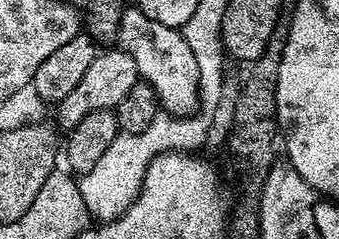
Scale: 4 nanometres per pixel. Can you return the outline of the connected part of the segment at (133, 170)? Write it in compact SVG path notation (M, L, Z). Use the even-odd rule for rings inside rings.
M158 114L150 126L139 134L127 137L128 148L124 148L125 137L116 136L114 142L102 154L102 159L92 170L83 173L78 180L80 193L86 203L89 215L99 223L116 220L140 196L144 184L145 172L153 158L165 152L182 152L185 154L196 150L204 131L208 128L200 114L177 116L175 114Z

